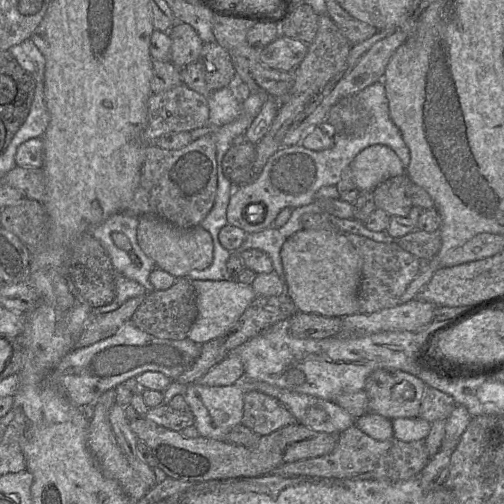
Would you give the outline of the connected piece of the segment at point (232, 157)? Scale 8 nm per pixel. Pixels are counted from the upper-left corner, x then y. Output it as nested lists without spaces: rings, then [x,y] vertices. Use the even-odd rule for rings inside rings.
[[[244,141],[229,149],[223,159],[223,168],[234,188],[252,183],[255,158],[256,145],[249,141]]]

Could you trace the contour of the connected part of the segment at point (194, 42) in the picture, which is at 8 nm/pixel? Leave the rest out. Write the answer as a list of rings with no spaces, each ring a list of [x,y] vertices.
[[[175,23],[168,33],[171,38],[170,62],[182,69],[199,60],[204,42],[192,26]]]

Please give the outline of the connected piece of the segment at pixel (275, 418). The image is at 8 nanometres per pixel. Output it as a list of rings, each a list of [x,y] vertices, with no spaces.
[[[250,391],[244,399],[242,424],[261,436],[296,422],[292,413],[274,397]]]

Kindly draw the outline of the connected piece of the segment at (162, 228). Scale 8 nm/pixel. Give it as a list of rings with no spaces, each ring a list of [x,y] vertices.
[[[141,216],[138,226],[138,242],[142,250],[153,259],[159,268],[177,278],[187,277],[197,270],[208,268],[214,259],[212,235],[201,226],[177,227],[157,216]]]

